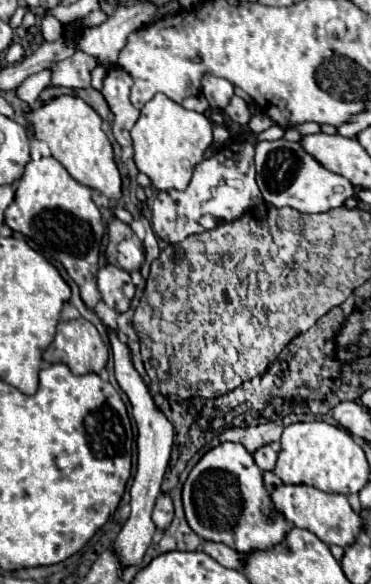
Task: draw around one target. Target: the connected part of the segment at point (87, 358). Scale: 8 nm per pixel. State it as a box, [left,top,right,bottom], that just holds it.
[44,321,108,375]

